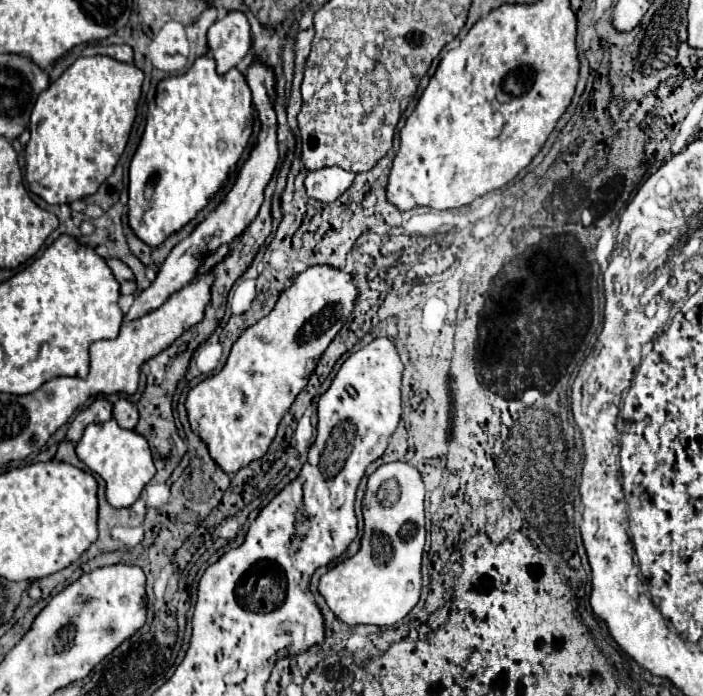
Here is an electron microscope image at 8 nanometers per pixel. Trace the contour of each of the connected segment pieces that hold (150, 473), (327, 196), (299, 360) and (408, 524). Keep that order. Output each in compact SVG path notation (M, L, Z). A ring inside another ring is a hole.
M115 420L105 424L91 424L85 428L83 438L75 446L79 460L95 474L105 480L105 498L113 508L127 508L131 506L145 484L155 476L155 466L151 458L149 444L143 436L133 430L119 428Z
M325 166L307 174L305 188L309 198L329 204L335 202L353 184L353 178L355 178L353 172L347 172L339 166Z
M331 266L307 268L279 296L279 302L275 304L271 314L261 318L255 326L249 326L237 338L225 366L217 374L207 376L195 388L189 390L185 408L191 430L203 440L211 460L225 474L239 472L241 468L249 466L253 460L259 460L267 452L269 444L275 438L281 418L285 416L297 394L307 386L307 380L315 370L321 354L325 352L325 348L331 344L331 340L337 336L347 316L351 314L355 298L357 298L357 288L353 286L351 276L347 272L335 270Z
M389 462L379 466L367 482L363 498L363 518L365 530L361 540L361 550L353 556L331 568L319 580L319 594L325 598L327 606L335 616L349 624L375 624L375 626L393 626L401 622L413 606L419 602L421 594L421 558L425 546L425 488L419 472L407 462Z

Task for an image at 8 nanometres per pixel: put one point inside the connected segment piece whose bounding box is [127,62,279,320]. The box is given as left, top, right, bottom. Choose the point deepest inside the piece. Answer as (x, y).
(232, 218)

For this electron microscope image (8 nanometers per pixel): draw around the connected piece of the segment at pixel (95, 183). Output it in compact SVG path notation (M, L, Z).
M89 56L89 58L77 58L55 82L51 82L51 86L47 90L43 90L33 106L31 112L31 140L25 146L25 178L29 182L29 188L33 194L41 196L47 204L71 204L75 200L81 200L85 196L91 196L97 192L97 188L113 174L113 168L119 160L119 156L125 150L125 144L129 140L131 128L133 128L133 120L137 114L137 102L141 98L141 84L143 84L143 72L135 66L135 64L127 64L127 62L119 62L115 58L109 56Z

